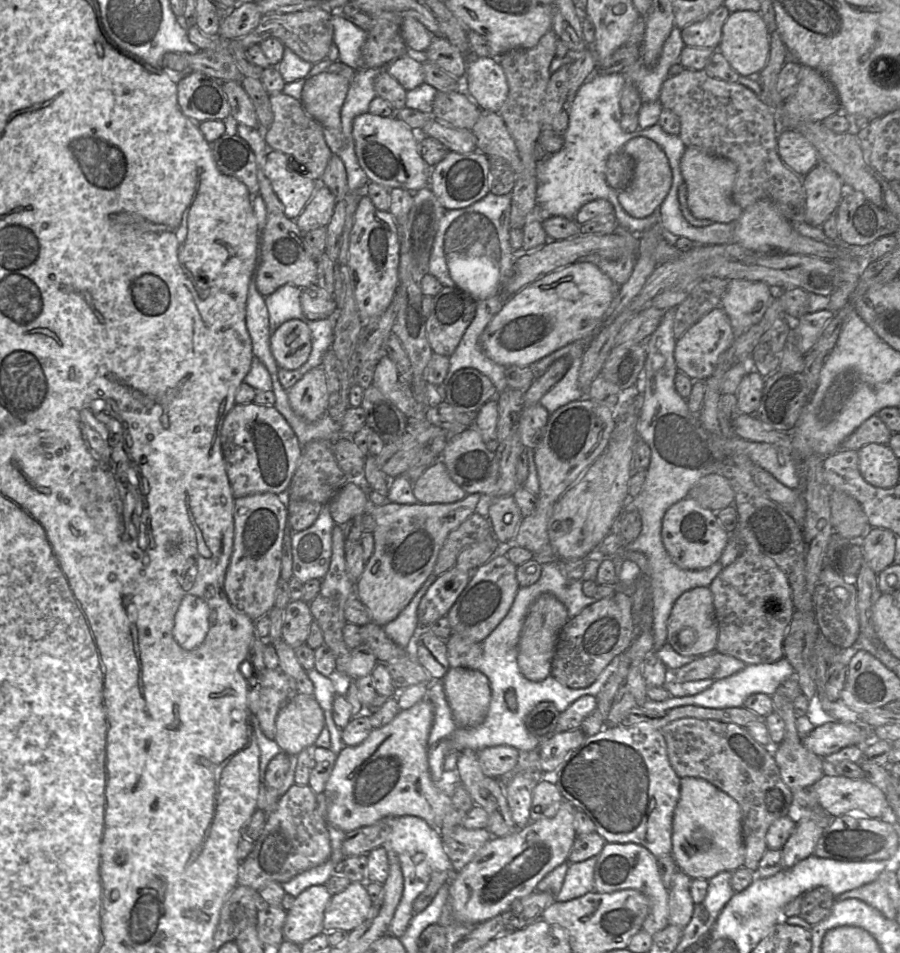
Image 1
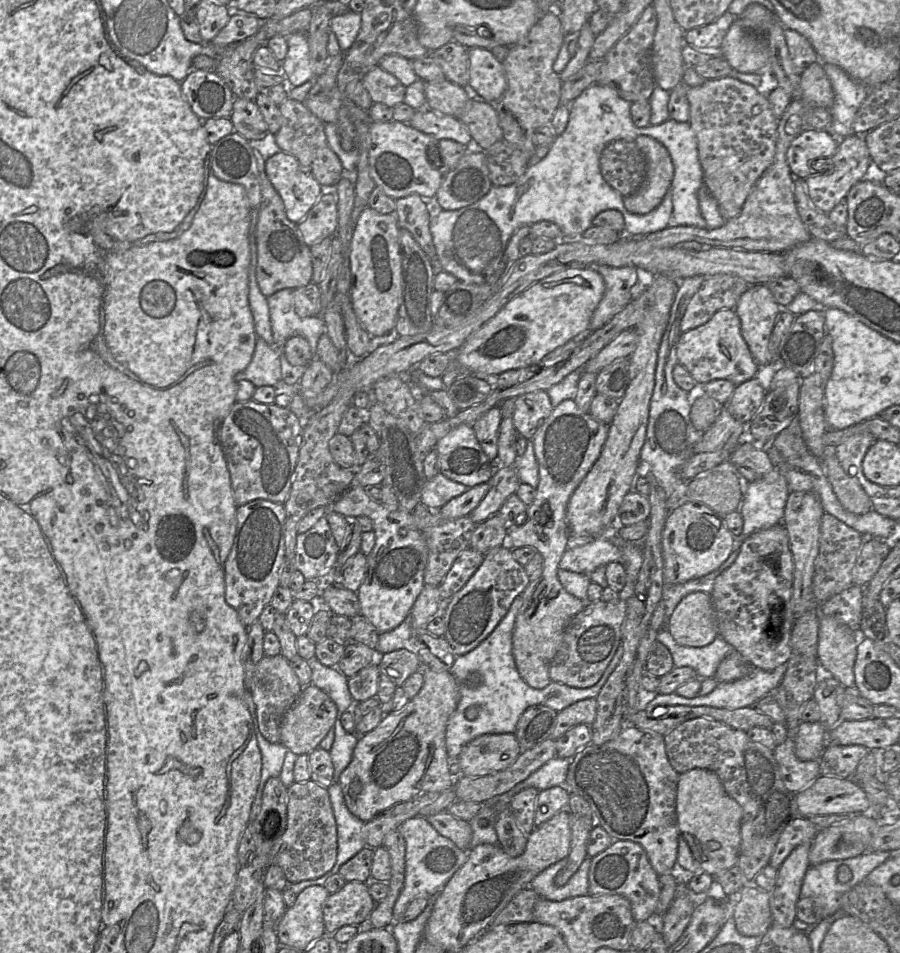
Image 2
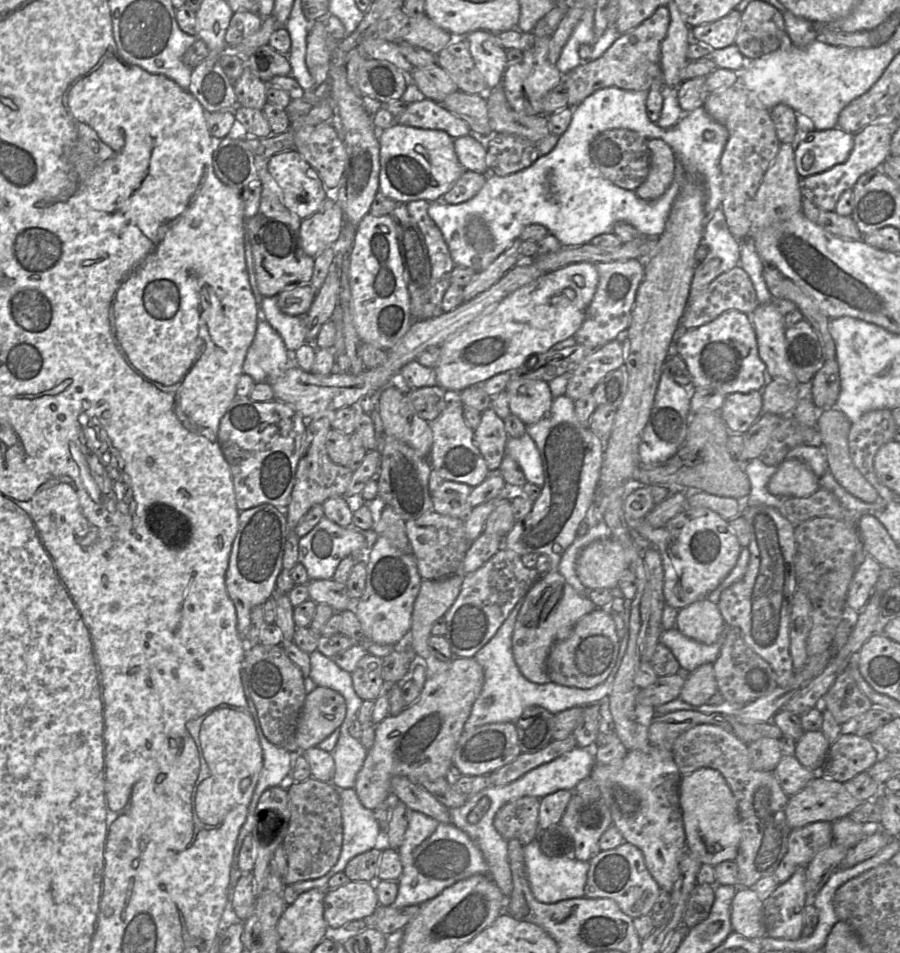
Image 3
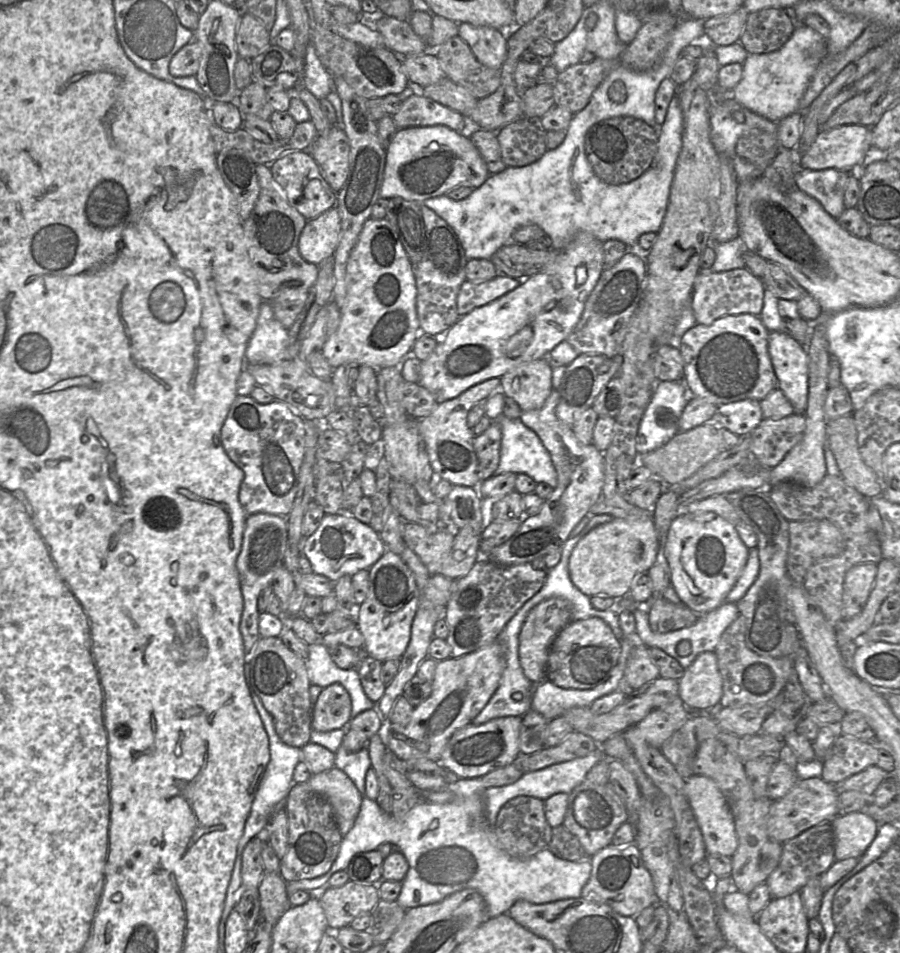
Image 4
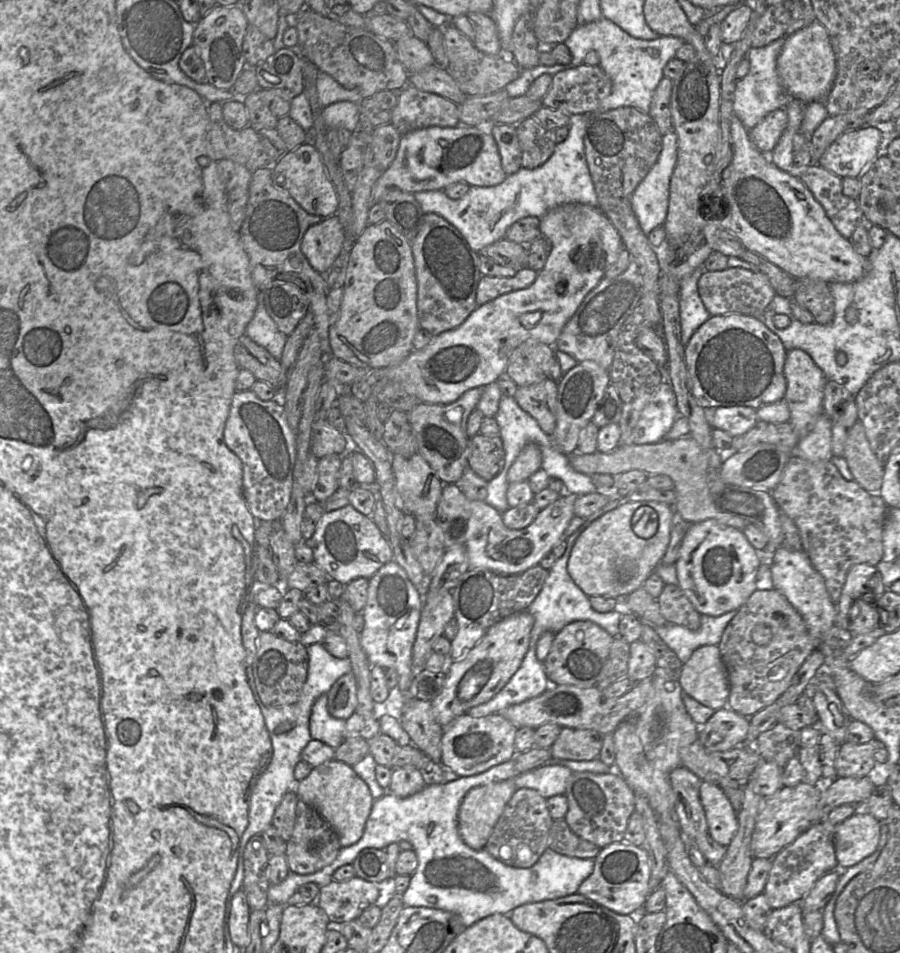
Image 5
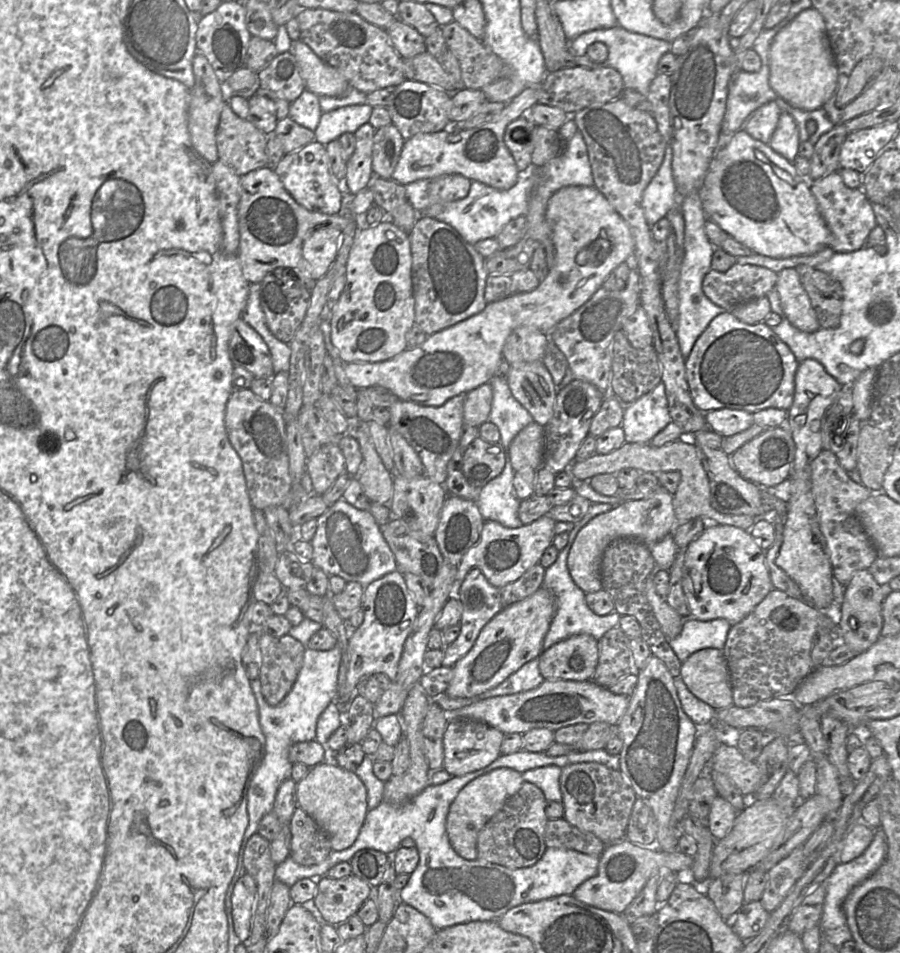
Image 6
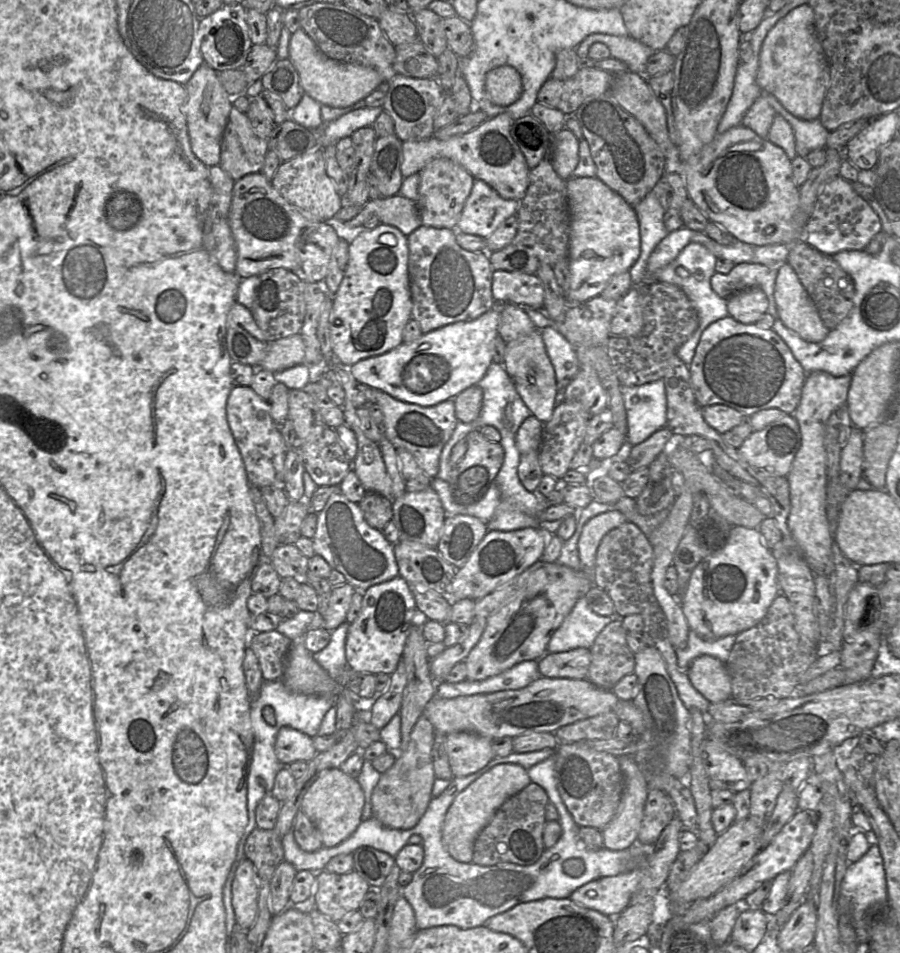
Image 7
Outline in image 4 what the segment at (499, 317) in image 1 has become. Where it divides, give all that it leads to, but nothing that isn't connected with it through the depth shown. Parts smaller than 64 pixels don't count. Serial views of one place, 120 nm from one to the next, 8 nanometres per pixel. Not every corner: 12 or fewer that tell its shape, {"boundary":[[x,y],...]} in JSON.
{"boundary":[[578,233],[544,271],[461,316],[421,362],[447,401],[546,357],[604,270]]}

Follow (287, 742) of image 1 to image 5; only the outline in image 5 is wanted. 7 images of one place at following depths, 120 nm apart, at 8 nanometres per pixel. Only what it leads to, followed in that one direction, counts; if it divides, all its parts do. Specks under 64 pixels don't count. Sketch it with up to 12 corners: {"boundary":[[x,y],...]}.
{"boundary":[[352,672],[327,692],[331,716],[347,720],[357,706]]}

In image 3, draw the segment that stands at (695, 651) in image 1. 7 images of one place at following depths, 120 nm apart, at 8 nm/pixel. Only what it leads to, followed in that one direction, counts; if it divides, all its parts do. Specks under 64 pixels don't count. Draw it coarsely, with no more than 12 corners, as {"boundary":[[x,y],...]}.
{"boundary":[[703,599],[678,610],[676,628],[710,645],[722,633],[718,606]]}

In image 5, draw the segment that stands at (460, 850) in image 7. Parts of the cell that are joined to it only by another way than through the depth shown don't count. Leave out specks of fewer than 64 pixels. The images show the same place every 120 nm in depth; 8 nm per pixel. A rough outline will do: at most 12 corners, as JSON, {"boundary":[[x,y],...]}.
{"boundary":[[514,779],[471,789],[461,802],[458,832],[485,848]]}

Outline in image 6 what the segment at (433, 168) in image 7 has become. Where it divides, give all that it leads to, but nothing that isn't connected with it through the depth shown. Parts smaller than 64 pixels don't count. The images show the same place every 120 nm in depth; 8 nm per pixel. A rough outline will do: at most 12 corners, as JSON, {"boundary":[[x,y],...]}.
{"boundary":[[447,174],[429,181],[429,206],[436,217],[443,204],[465,198],[471,180]]}

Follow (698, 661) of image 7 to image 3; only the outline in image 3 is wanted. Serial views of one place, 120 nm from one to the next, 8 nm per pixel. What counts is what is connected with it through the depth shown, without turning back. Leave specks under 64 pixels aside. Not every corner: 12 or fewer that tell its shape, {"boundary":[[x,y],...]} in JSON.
{"boundary":[[714,664],[687,674],[680,698],[707,704],[718,691]]}

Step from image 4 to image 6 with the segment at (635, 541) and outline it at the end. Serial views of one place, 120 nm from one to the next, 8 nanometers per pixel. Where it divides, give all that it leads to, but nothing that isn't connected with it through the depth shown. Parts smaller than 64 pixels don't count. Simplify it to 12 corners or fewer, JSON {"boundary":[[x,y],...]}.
{"boundary":[[673,495],[621,502],[579,531],[570,575],[586,594],[602,589],[612,541],[649,545],[673,534]]}

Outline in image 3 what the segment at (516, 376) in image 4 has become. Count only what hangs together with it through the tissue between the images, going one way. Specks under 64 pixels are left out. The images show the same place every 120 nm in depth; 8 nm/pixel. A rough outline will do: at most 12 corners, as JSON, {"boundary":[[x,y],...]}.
{"boundary":[[514,373],[504,390],[525,425],[548,417],[549,383]]}

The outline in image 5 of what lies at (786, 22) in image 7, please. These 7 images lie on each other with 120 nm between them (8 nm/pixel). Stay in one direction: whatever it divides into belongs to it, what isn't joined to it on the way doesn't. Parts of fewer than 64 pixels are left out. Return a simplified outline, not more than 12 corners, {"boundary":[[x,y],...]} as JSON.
{"boundary":[[826,28],[790,35],[776,69],[792,99],[823,102],[836,76]]}

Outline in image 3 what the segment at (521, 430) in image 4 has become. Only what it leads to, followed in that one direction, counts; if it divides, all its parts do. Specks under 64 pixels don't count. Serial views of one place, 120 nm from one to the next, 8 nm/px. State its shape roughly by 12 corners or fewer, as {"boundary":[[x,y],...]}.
{"boundary":[[527,433],[508,438],[505,454],[527,482],[542,488],[540,452]]}

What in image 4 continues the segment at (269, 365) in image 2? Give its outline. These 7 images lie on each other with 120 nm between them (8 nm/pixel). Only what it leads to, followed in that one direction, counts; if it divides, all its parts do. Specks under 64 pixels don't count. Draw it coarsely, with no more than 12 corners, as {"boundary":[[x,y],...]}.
{"boundary":[[262,301],[246,364],[286,359],[288,329]]}

